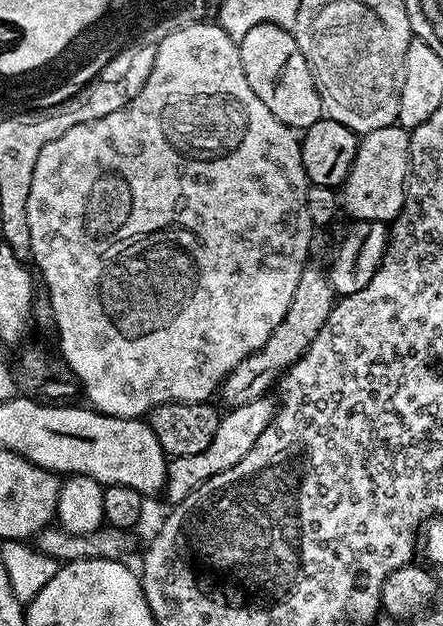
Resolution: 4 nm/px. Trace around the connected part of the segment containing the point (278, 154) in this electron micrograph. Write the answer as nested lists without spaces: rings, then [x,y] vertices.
[[[197,21],[197,22],[194,22],[194,23],[186,23],[186,24],[183,24],[183,25],[181,25],[181,27],[179,27],[179,28],[178,28],[178,29],[177,29],[177,30],[176,30],[176,31],[171,31],[171,32],[170,32],[170,33],[169,33],[169,35],[168,35],[168,36],[167,36],[167,37],[165,37],[165,38],[164,38],[164,39],[163,39],[163,41],[161,41],[161,42],[160,42],[160,43],[157,43],[157,44],[155,44],[155,49],[156,49],[156,56],[155,56],[155,57],[154,57],[154,69],[150,69],[150,77],[146,77],[146,85],[142,85],[142,93],[138,93],[138,97],[134,97],[134,98],[133,98],[133,99],[132,99],[132,100],[130,100],[130,102],[128,102],[128,104],[127,104],[127,105],[126,105],[126,106],[125,106],[125,107],[123,107],[123,108],[122,108],[122,109],[118,109],[118,110],[117,110],[117,111],[115,111],[115,112],[114,112],[114,113],[106,113],[106,117],[98,117],[98,118],[97,118],[97,119],[95,119],[95,120],[94,120],[94,121],[86,121],[86,122],[85,122],[85,123],[79,123],[79,124],[78,124],[78,125],[74,125],[74,129],[66,129],[66,133],[62,133],[62,137],[58,137],[58,141],[50,141],[50,145],[46,145],[46,149],[42,149],[42,153],[38,153],[38,161],[37,161],[37,162],[36,162],[36,164],[35,164],[35,165],[34,165],[34,177],[33,177],[33,178],[32,178],[32,180],[31,180],[31,181],[30,181],[30,201],[26,201],[26,217],[27,217],[27,218],[28,218],[28,220],[29,220],[29,221],[30,221],[30,245],[31,245],[31,246],[32,246],[32,253],[31,253],[31,256],[30,256],[30,259],[31,259],[31,262],[32,262],[32,263],[33,263],[33,264],[34,264],[34,267],[35,267],[35,263],[34,263],[34,262],[36,262],[36,267],[37,267],[37,268],[36,268],[36,267],[35,267],[35,270],[36,270],[36,271],[37,271],[37,272],[38,272],[38,275],[39,275],[39,271],[38,271],[38,270],[40,270],[40,275],[41,275],[41,277],[42,277],[42,278],[44,278],[44,283],[42,283],[42,287],[43,287],[43,290],[45,290],[45,291],[47,291],[47,292],[48,292],[48,300],[50,300],[50,301],[51,301],[51,303],[52,303],[52,319],[53,319],[53,320],[54,320],[54,324],[55,324],[55,323],[56,323],[56,331],[57,331],[57,333],[58,333],[58,334],[60,334],[60,351],[61,351],[61,353],[62,353],[62,354],[64,354],[64,359],[65,359],[65,360],[64,360],[64,359],[63,359],[63,362],[64,362],[64,363],[65,363],[65,364],[66,364],[66,367],[67,367],[67,370],[69,370],[69,371],[72,371],[72,372],[74,372],[74,373],[75,373],[75,375],[76,375],[76,377],[77,377],[77,379],[79,379],[79,380],[80,380],[80,382],[81,382],[81,384],[82,384],[82,395],[85,395],[85,397],[86,397],[86,398],[88,398],[88,399],[89,399],[89,400],[88,400],[88,399],[85,399],[85,400],[87,400],[87,402],[88,402],[88,403],[89,403],[89,404],[91,404],[91,406],[92,406],[92,407],[93,407],[93,408],[95,408],[95,410],[97,410],[97,411],[99,411],[99,412],[100,412],[100,414],[102,414],[102,415],[117,415],[117,416],[118,416],[118,417],[122,417],[122,418],[123,418],[123,419],[139,419],[139,418],[141,418],[141,417],[144,417],[144,416],[147,416],[147,414],[148,414],[148,412],[149,412],[149,411],[151,411],[151,410],[152,410],[152,408],[153,408],[153,407],[156,407],[156,406],[157,406],[157,405],[159,405],[159,404],[160,404],[160,403],[202,403],[202,402],[205,402],[205,401],[208,401],[208,400],[211,400],[211,399],[212,399],[212,398],[213,398],[213,397],[212,397],[212,396],[211,396],[211,395],[213,395],[213,396],[215,396],[215,395],[216,395],[216,394],[217,394],[217,391],[218,391],[218,388],[219,388],[219,386],[220,386],[220,384],[221,384],[221,383],[223,383],[223,382],[224,382],[224,379],[225,379],[225,377],[227,377],[227,376],[228,376],[228,374],[230,374],[230,372],[232,372],[232,370],[233,370],[233,369],[235,369],[235,368],[236,368],[236,366],[237,366],[237,365],[239,365],[239,363],[241,363],[241,361],[242,361],[242,360],[243,360],[243,359],[245,359],[245,358],[246,358],[246,357],[250,357],[250,353],[254,353],[254,352],[255,352],[255,351],[259,351],[259,350],[260,350],[260,348],[261,348],[261,347],[264,347],[264,346],[265,346],[265,345],[266,345],[266,341],[267,341],[267,340],[268,340],[268,338],[269,338],[269,337],[270,337],[270,333],[274,333],[274,329],[278,329],[278,325],[279,325],[279,324],[280,324],[280,323],[281,323],[281,322],[282,322],[282,320],[284,320],[284,318],[285,318],[285,317],[286,317],[286,309],[290,309],[290,301],[294,301],[294,289],[298,289],[298,277],[302,277],[302,273],[303,273],[303,272],[304,272],[304,268],[305,268],[305,267],[307,267],[307,266],[309,266],[309,263],[310,263],[310,259],[308,259],[308,250],[310,250],[310,249],[311,249],[311,247],[312,247],[312,234],[314,234],[314,228],[313,228],[313,226],[312,226],[312,222],[311,222],[311,221],[310,221],[310,213],[306,213],[306,189],[307,189],[307,188],[308,188],[308,186],[310,186],[310,184],[309,184],[309,181],[308,181],[308,178],[307,178],[307,177],[306,177],[306,169],[305,169],[305,168],[304,168],[304,166],[303,166],[303,165],[302,165],[302,153],[301,153],[301,152],[300,152],[300,139],[299,139],[299,138],[298,138],[298,135],[297,135],[297,132],[296,132],[296,131],[295,131],[295,130],[293,130],[293,128],[291,128],[291,127],[287,127],[287,126],[286,126],[286,124],[285,124],[285,123],[283,123],[283,122],[282,122],[282,121],[278,121],[278,117],[274,117],[274,113],[270,113],[270,109],[266,109],[266,104],[264,104],[264,103],[263,103],[263,101],[262,101],[262,100],[260,100],[260,98],[259,98],[259,97],[258,97],[258,93],[254,93],[254,89],[250,89],[250,81],[246,81],[246,73],[242,73],[242,57],[241,57],[241,56],[240,56],[240,49],[239,49],[239,46],[238,46],[238,43],[237,43],[237,40],[235,40],[235,39],[231,39],[231,37],[229,37],[229,35],[228,35],[228,34],[227,34],[227,33],[226,33],[226,32],[224,32],[224,30],[223,30],[223,29],[222,29],[222,28],[221,28],[221,27],[220,27],[220,24],[219,24],[219,22],[216,22],[216,21],[212,21],[212,23],[204,23],[204,22],[205,22],[205,21]]]

